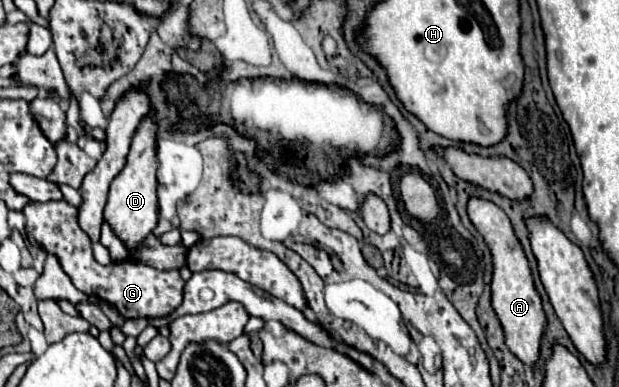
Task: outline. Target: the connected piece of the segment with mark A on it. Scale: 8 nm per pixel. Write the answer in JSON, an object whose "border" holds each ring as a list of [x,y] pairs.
{"border":[[[469,199],[467,213],[469,213],[471,223],[485,237],[485,243],[489,245],[489,249],[493,253],[495,271],[493,271],[493,281],[491,281],[491,291],[493,291],[491,301],[493,301],[493,307],[495,307],[495,313],[497,313],[501,325],[503,325],[507,347],[525,365],[533,367],[539,361],[541,339],[547,329],[547,315],[543,311],[541,297],[535,289],[531,265],[525,257],[525,251],[523,251],[519,239],[515,237],[509,217],[495,203],[483,201],[483,199]]]}

